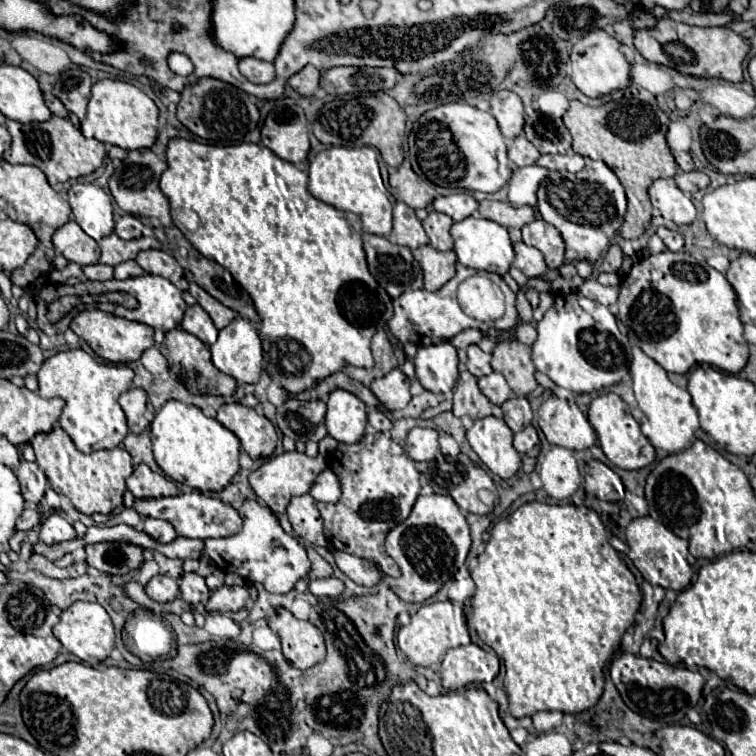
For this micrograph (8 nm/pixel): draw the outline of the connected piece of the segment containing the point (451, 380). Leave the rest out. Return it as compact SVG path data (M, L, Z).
M448 341L418 347L414 367L416 379L432 393L450 393L458 381L458 355Z

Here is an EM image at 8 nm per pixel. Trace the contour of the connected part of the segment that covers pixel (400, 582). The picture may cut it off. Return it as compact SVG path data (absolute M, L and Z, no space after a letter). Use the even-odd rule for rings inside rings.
M430 495L430 497L418 497L416 505L412 507L410 517L396 525L388 537L386 537L386 553L398 563L402 575L400 577L384 577L384 581L392 587L392 591L408 601L408 603L424 603L426 599L430 599L432 595L436 595L436 591L464 565L466 555L470 551L470 529L466 523L466 517L460 513L456 501L450 495Z

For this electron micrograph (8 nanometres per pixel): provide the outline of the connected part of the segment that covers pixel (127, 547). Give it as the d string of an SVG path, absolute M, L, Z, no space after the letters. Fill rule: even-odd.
M126 541L94 543L86 547L88 565L106 575L126 575L140 569L144 563L144 549Z

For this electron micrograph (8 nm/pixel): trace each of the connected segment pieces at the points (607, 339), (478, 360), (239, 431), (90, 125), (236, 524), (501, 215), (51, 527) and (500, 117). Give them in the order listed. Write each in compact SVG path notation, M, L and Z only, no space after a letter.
M576 293L556 295L554 305L536 325L538 339L532 345L536 371L546 373L556 385L574 393L592 393L616 385L628 375L632 351L626 335L620 333L616 317L608 307L578 297Z
M470 345L468 347L468 371L474 377L482 377L482 375L490 375L492 367L490 367L490 355L484 353L478 345Z
M240 403L222 405L218 409L216 419L240 439L240 445L252 459L270 457L274 453L278 441L276 429L266 417L258 415L254 409L244 407Z
M102 79L94 83L92 97L88 103L88 115L82 123L82 133L86 137L118 145L126 151L146 149L152 147L156 141L156 125L158 125L158 107L146 93L124 81Z
M193 489L184 495L176 495L176 497L160 497L160 499L136 499L134 509L144 515L144 517L158 517L158 519L166 519L174 525L176 533L182 537L196 537L196 539L208 539L208 537L232 537L240 531L242 527L242 519L238 515L238 511L228 505L222 503L220 499L214 499L209 492L201 492Z
M482 201L478 213L484 219L496 221L502 227L524 227L526 223L536 219L536 213L532 207L514 209L510 203L504 203L504 201Z
M54 513L54 515L48 515L44 521L42 521L42 529L40 529L40 541L46 543L46 545L56 545L56 543L64 543L64 541L72 541L76 537L76 531L72 527L72 523Z
M496 91L490 99L492 115L498 121L498 127L506 139L514 139L522 133L524 127L524 107L516 93Z

